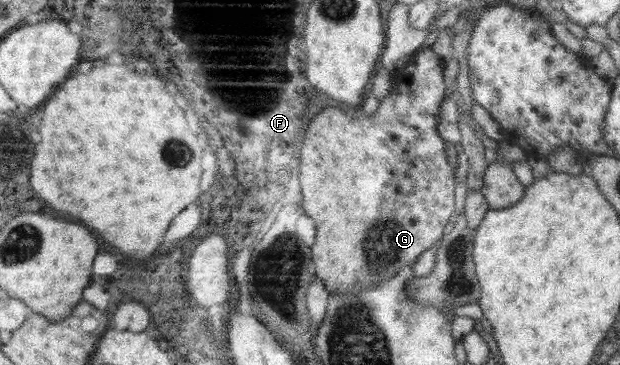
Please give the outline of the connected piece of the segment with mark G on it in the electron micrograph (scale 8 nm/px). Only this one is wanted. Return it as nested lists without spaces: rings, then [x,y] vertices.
[[[426,48],[423,51],[417,51],[412,60],[399,71],[395,71],[392,75],[392,81],[396,84],[394,90],[379,101],[377,111],[368,116],[364,113],[362,116],[348,114],[343,109],[335,109],[335,107],[327,107],[323,111],[319,111],[311,123],[309,123],[309,131],[305,133],[305,143],[301,147],[301,191],[303,191],[303,209],[305,213],[315,221],[317,227],[317,237],[315,237],[315,245],[311,247],[313,251],[312,260],[314,263],[315,275],[323,279],[325,289],[327,291],[335,291],[335,293],[355,293],[361,291],[365,287],[372,287],[378,281],[389,279],[405,266],[411,266],[416,262],[417,257],[426,249],[429,249],[442,239],[445,233],[445,226],[449,219],[455,216],[455,172],[456,170],[449,165],[446,159],[446,149],[449,146],[437,131],[439,122],[439,104],[444,99],[445,80],[443,79],[443,70],[445,61],[433,52],[432,48]]]

